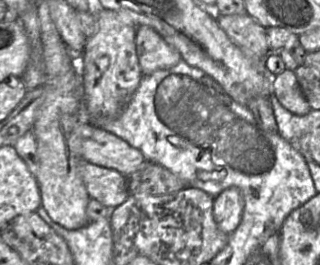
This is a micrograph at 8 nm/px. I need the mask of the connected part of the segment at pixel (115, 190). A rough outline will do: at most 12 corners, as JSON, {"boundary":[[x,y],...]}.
{"boundary":[[80,160],[90,198],[116,208],[129,196],[126,176]]}

